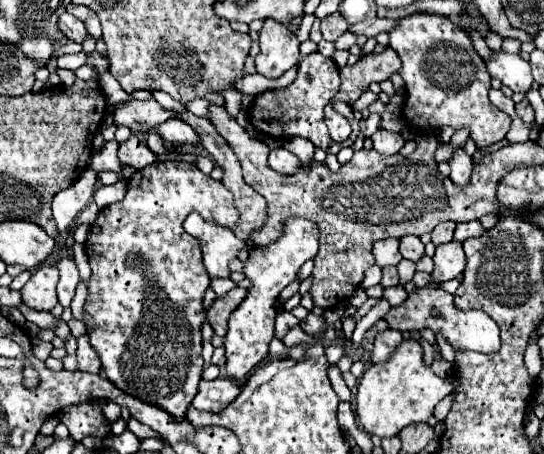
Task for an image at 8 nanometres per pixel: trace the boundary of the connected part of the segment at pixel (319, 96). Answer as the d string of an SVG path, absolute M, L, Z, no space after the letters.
M311 52L299 62L297 78L295 78L293 84L289 84L287 88L267 90L267 92L261 92L261 94L255 96L253 108L249 112L251 124L255 126L255 130L265 132L269 136L275 136L275 138L301 136L301 138L311 140L315 146L321 146L325 152L337 154L343 146L351 146L360 133L359 123L355 120L353 111L351 111L349 123L352 132L349 140L335 142L329 136L327 124L323 120L323 108L333 100L337 90L339 90L339 66L333 62L333 58L327 58L321 52Z

